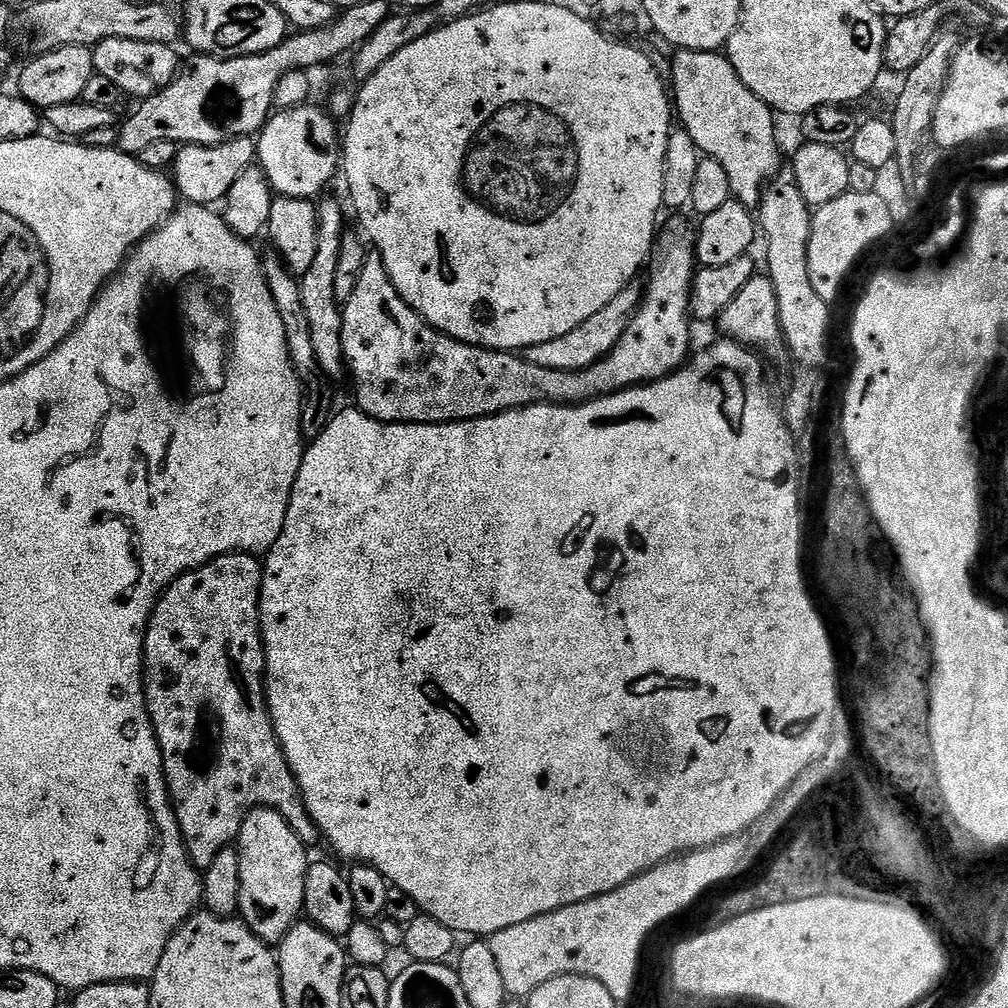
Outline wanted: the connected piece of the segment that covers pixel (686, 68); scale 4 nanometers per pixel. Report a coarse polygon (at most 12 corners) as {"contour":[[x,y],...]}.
{"contour":[[679,49],[683,131],[759,209],[781,171],[771,108],[727,55]]}

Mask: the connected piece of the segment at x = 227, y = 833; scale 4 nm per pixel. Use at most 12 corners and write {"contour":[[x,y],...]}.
{"contour":[[261,561],[184,572],[144,635],[200,870],[272,808],[321,839],[268,716]]}

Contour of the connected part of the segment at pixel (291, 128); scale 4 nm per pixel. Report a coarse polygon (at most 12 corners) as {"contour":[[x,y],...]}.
{"contour":[[323,107],[268,117],[258,167],[276,196],[312,200],[338,176]]}

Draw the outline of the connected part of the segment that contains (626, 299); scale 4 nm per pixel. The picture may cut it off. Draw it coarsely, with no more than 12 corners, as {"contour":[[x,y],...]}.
{"contour":[[629,286],[582,326],[527,349],[534,366],[579,372],[612,353],[641,289]]}

